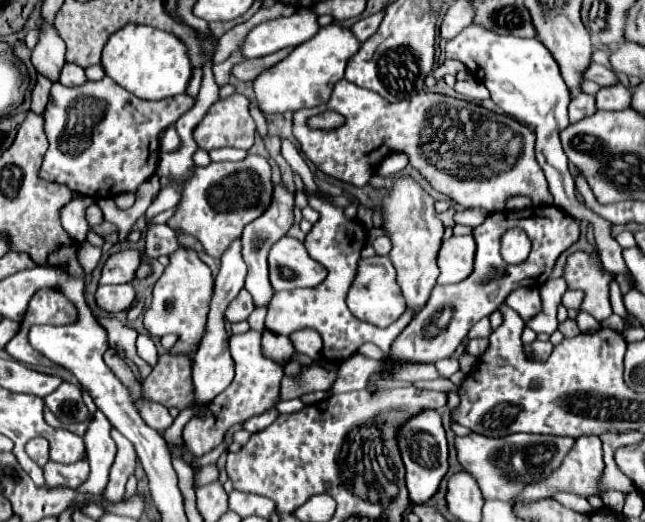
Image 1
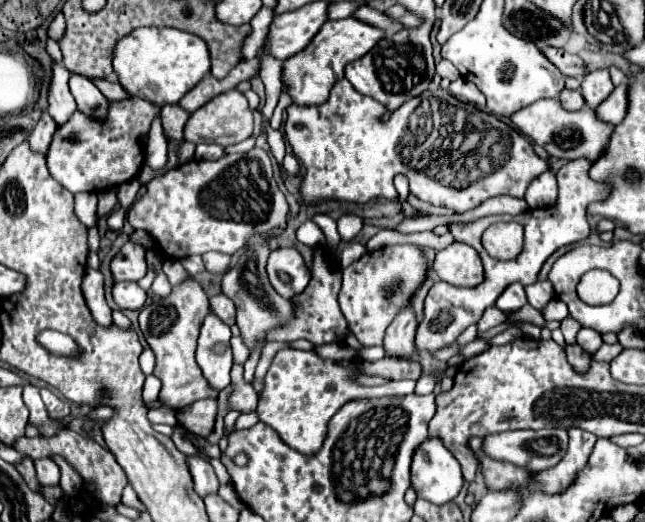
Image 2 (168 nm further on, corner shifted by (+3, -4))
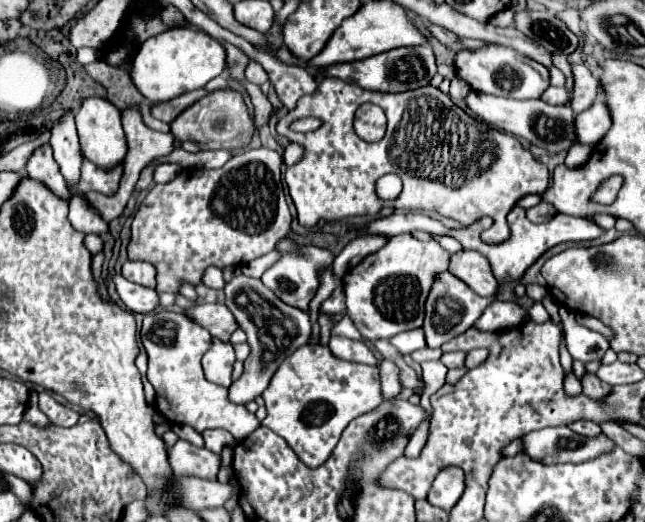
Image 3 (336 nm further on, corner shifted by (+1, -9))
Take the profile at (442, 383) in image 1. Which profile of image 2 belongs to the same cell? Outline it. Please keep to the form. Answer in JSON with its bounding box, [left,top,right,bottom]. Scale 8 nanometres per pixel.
[258,348,414,454]

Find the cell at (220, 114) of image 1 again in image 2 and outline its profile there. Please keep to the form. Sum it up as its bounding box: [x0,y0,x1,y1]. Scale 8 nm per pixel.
[184,90,252,148]

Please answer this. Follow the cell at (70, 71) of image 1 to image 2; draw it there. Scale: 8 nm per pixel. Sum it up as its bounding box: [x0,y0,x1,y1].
[70,74,108,118]

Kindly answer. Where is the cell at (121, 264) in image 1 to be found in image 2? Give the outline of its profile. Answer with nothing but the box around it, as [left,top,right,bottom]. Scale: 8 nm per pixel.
[110,240,146,282]

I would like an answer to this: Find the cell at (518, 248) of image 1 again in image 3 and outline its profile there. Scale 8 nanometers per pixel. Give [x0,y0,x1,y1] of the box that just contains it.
[282,79,548,243]

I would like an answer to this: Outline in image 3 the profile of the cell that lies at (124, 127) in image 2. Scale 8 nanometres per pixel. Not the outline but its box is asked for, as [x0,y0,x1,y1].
[78,159,122,197]

